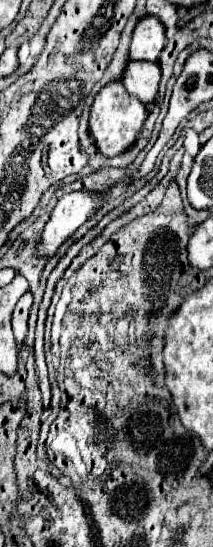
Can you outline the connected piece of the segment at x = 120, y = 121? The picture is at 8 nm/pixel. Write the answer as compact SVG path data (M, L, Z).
M120 80L106 84L96 94L92 108L90 108L90 134L96 142L96 148L104 156L118 156L118 154L126 152L136 142L136 136L138 136L146 116L148 116L146 106L136 96L126 92L126 88Z

